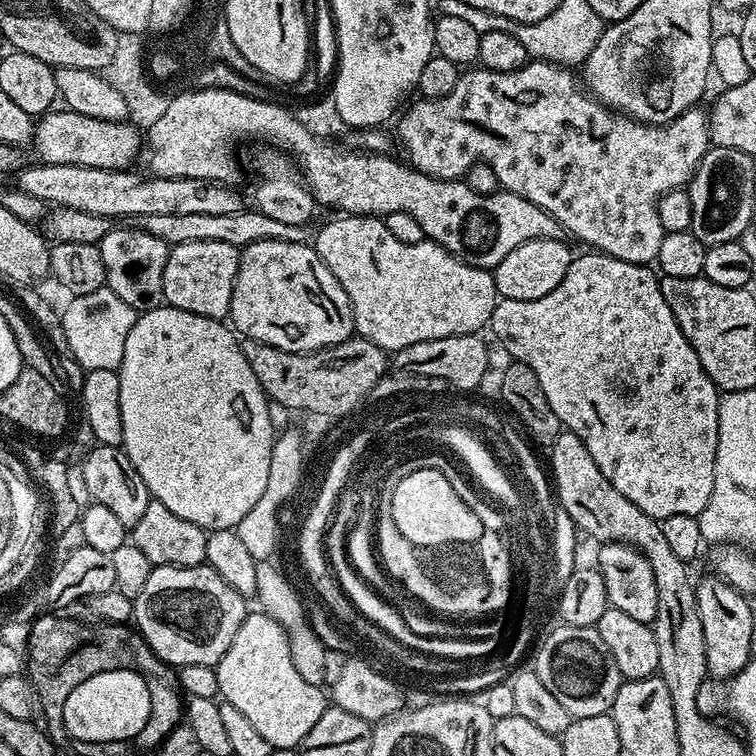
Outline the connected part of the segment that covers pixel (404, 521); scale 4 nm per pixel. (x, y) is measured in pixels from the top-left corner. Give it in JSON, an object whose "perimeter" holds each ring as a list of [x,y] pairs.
{"perimeter":[[[436,466],[419,468],[402,479],[398,490],[394,490],[393,516],[403,537],[420,550],[439,544],[468,546],[486,532],[478,514],[455,493],[447,475]]]}

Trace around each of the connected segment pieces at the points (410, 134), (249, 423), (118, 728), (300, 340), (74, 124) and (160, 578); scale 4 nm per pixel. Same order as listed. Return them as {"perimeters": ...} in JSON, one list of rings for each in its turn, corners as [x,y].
{"perimeters":[[[[529,59],[528,63],[523,64],[518,70],[510,70],[509,72],[495,72],[483,66],[473,67],[460,75],[458,86],[454,86],[454,90],[450,90],[450,94],[433,100],[417,99],[417,104],[404,117],[402,117],[403,115],[399,117],[399,120],[401,119],[400,125],[396,128],[397,133],[395,132],[398,144],[404,147],[405,154],[403,153],[403,155],[407,157],[413,168],[436,180],[458,180],[464,178],[475,163],[488,163],[490,169],[494,170],[494,174],[497,175],[499,187],[503,191],[518,194],[522,198],[534,202],[534,206],[542,206],[542,210],[546,210],[546,214],[553,216],[567,235],[569,232],[574,239],[588,244],[584,246],[603,252],[606,256],[618,258],[622,262],[651,265],[658,254],[658,246],[662,246],[662,238],[665,233],[662,218],[658,218],[660,199],[667,192],[672,192],[676,188],[684,188],[691,180],[698,162],[702,162],[702,158],[707,154],[710,147],[709,113],[704,110],[700,112],[699,107],[688,108],[681,116],[665,124],[639,124],[638,121],[621,116],[620,113],[614,112],[605,104],[600,103],[591,92],[585,89],[583,83],[578,79],[577,73],[575,76],[572,72],[575,71],[571,67],[552,64],[548,60],[533,59]]],[[[161,306],[149,312],[139,313],[130,326],[130,334],[126,338],[126,350],[120,363],[120,401],[122,402],[122,434],[123,450],[134,462],[134,470],[142,474],[142,482],[146,482],[148,495],[153,500],[162,502],[166,510],[174,510],[178,518],[186,518],[186,522],[194,522],[208,532],[217,532],[223,528],[235,529],[246,513],[254,507],[254,502],[262,498],[262,490],[266,490],[269,477],[271,448],[274,433],[267,413],[268,397],[264,395],[262,386],[258,386],[258,378],[254,378],[254,370],[250,370],[250,362],[246,362],[246,354],[242,354],[237,333],[224,320],[206,318],[202,314],[190,314],[190,310],[178,310]]],[[[131,668],[99,672],[74,686],[64,703],[64,728],[72,740],[82,742],[132,742],[150,718],[148,681]]],[[[259,240],[247,244],[240,254],[228,316],[231,327],[241,337],[266,342],[287,352],[317,352],[346,342],[354,335],[350,298],[346,298],[342,282],[338,282],[338,278],[330,274],[326,262],[322,262],[315,247],[308,242],[299,244],[281,240]]],[[[49,110],[35,121],[31,147],[41,164],[94,166],[98,170],[128,170],[142,156],[142,132],[131,122],[104,121],[69,110]]],[[[207,562],[189,568],[173,564],[153,567],[150,579],[142,594],[134,602],[134,624],[140,627],[139,635],[148,647],[169,666],[183,664],[220,663],[234,634],[242,626],[250,608],[246,597],[238,594],[234,586],[222,582],[222,574]]]]}

